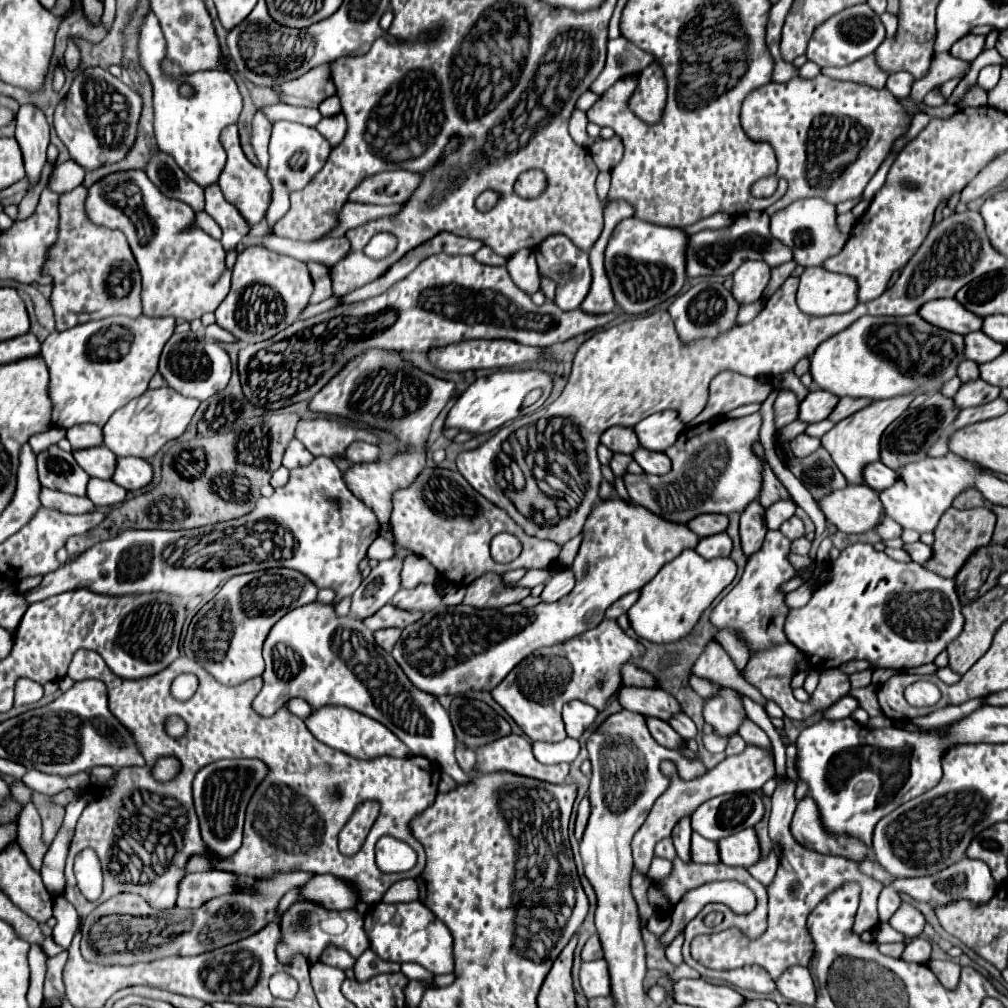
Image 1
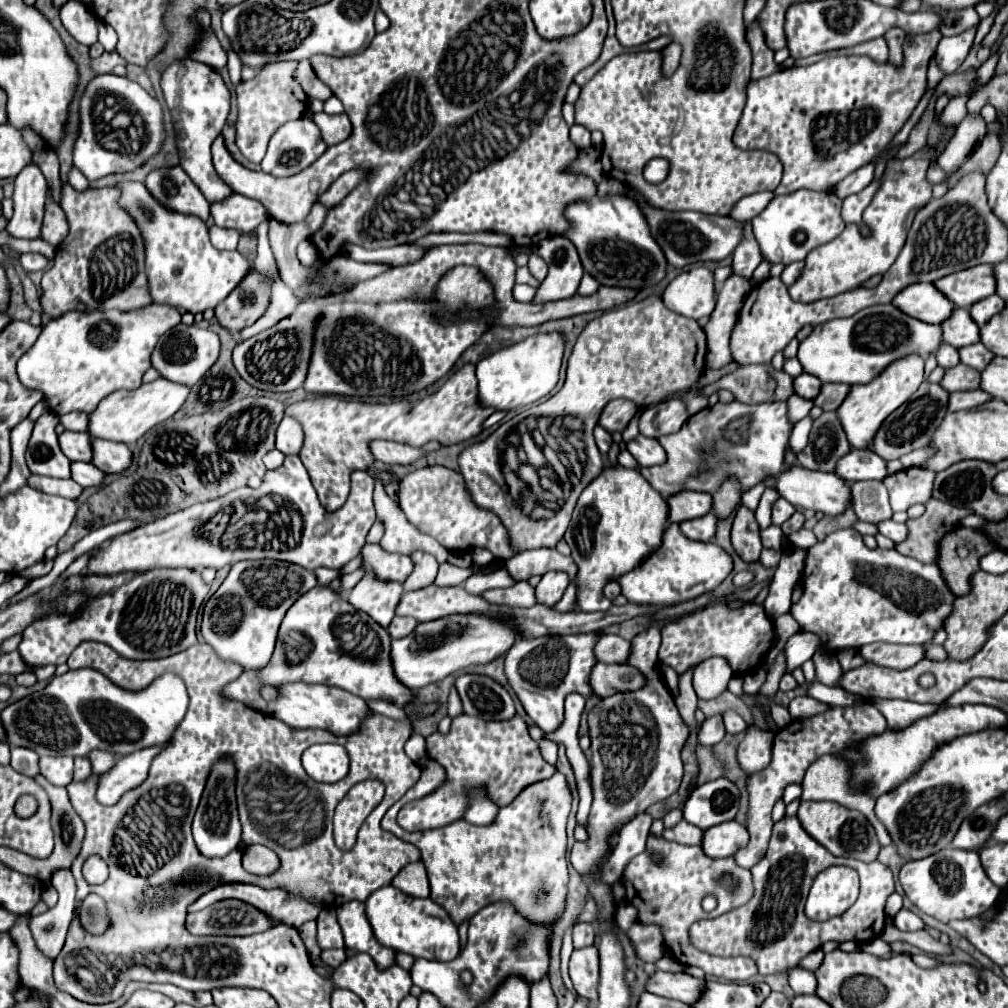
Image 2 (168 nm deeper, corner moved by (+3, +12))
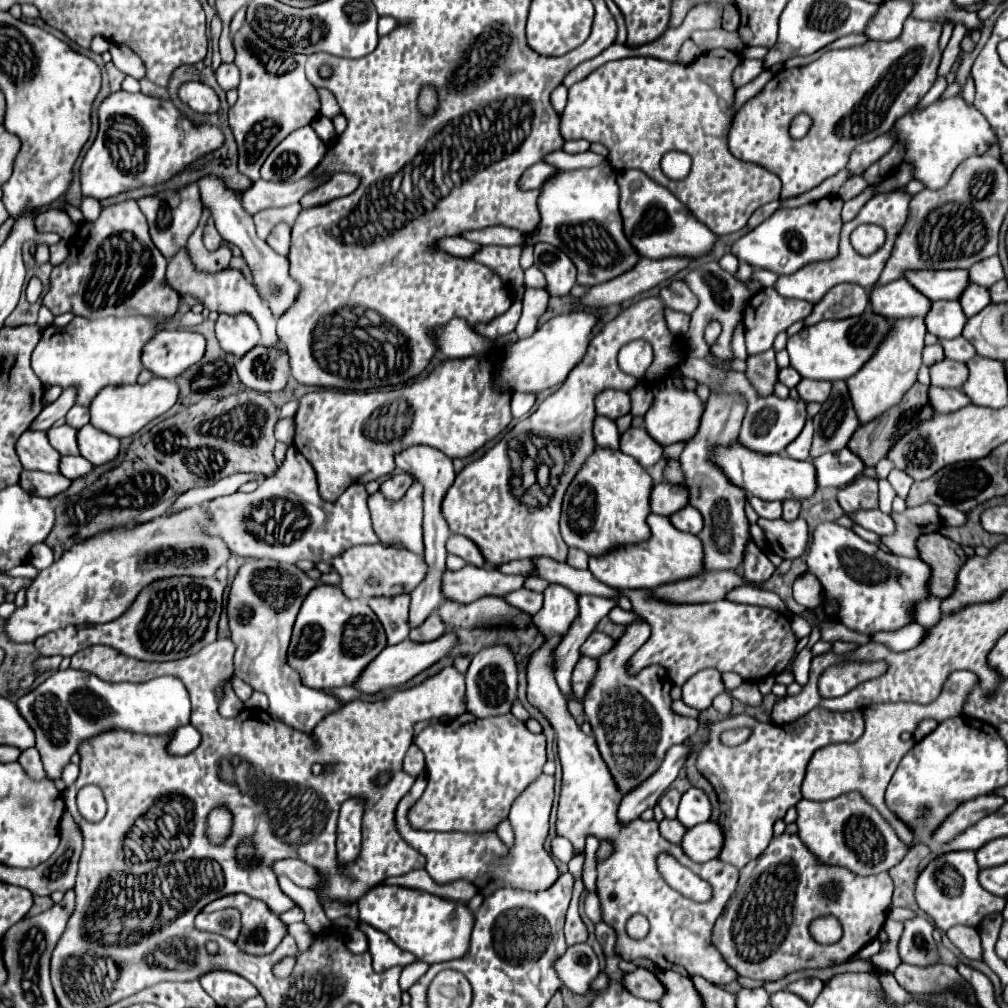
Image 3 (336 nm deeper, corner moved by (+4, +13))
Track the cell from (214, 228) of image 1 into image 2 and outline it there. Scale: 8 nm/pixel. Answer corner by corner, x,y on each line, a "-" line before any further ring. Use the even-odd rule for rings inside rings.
217,225
211,227
211,243
213,247
217,249
227,249
227,251
233,251
237,249
237,241
239,241
239,231
235,229
221,229

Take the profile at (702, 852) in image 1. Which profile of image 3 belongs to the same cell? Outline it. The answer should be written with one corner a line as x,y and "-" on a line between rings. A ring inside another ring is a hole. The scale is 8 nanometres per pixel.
664,818
664,820
660,822
660,832
662,832
662,836
664,836
668,842
680,844
680,842
682,842
682,836
686,834
686,826
684,826
680,820
668,820
668,818

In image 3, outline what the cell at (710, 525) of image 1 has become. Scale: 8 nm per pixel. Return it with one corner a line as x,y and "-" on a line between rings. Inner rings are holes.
668,482
654,484
652,494
650,494
652,514
672,516
672,514
680,512
682,508
686,508
688,504
690,504
690,492
686,486
668,484

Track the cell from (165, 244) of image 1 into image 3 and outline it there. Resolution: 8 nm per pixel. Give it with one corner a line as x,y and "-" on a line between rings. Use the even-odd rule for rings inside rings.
182,246
182,252
174,256
174,260
168,260
166,268
166,282
180,294
180,296
194,296
202,302
204,308
216,310
216,312
226,312
226,314
238,314
238,312
248,312
256,320
261,333
261,343
270,346
276,344
276,318
272,316
270,308
266,308
264,300
258,296
258,290
250,280
244,276
242,270
238,268
224,268
218,272
200,272
194,262
190,260
188,246

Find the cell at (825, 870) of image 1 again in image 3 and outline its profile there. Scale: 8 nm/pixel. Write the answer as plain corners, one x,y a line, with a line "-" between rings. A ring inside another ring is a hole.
782,832
772,838
762,856
740,870
738,888
716,920
712,940
724,960
740,976
752,980
774,982
794,970
832,966
854,956
878,936
892,904
892,890
894,884
888,872
854,876
848,868
822,864
798,834
-
830,880
840,886
836,902
820,896
822,884
-
822,916
834,916
844,926
838,942
818,944
810,936
810,924

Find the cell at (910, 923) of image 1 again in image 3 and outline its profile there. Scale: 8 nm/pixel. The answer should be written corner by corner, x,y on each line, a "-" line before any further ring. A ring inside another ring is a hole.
924,916
904,920
904,932
898,942
902,962
916,964
916,966
928,966
938,962
932,930
934,926

